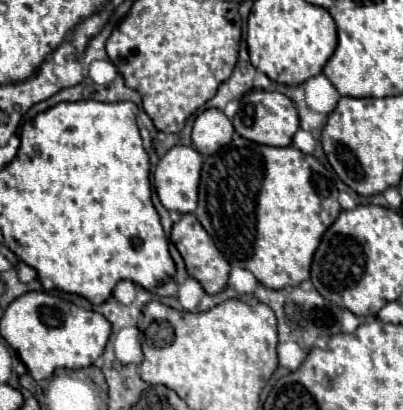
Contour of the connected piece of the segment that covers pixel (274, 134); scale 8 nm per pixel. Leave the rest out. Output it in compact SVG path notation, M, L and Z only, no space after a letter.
M264 90L250 92L240 100L240 110L236 112L232 124L242 138L264 146L288 146L292 142L292 136L300 128L294 102L280 92L264 92Z

